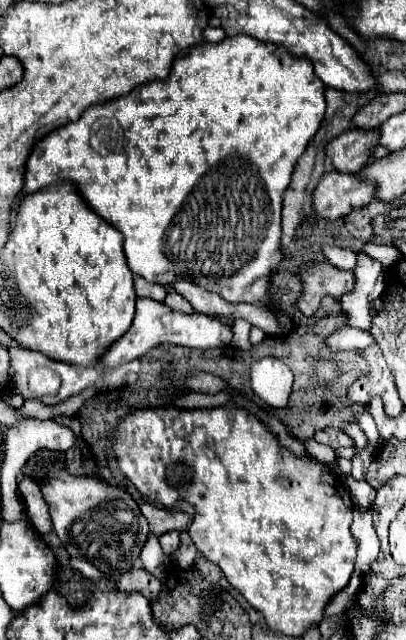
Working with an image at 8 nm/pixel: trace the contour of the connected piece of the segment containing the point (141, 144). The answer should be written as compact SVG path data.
M238 34L232 38L224 38L222 42L202 42L194 48L182 50L172 64L168 80L152 80L136 86L128 96L120 96L108 104L100 104L108 114L96 114L96 108L90 108L80 116L80 120L66 124L64 128L58 128L56 132L50 132L40 144L36 144L32 156L26 164L26 184L24 194L38 192L52 182L72 180L78 184L80 194L90 204L90 208L100 214L106 222L116 226L124 234L124 254L128 260L128 266L132 272L140 274L144 280L152 284L170 286L174 280L190 280L206 290L212 290L220 294L230 304L248 302L262 308L272 308L268 304L268 280L272 278L272 272L282 262L280 252L280 212L282 212L282 192L290 184L292 170L298 162L298 158L304 154L308 142L318 132L324 114L326 114L326 100L324 100L324 82L318 80L314 74L312 62L306 56L292 56L284 46L260 42L252 36Z

